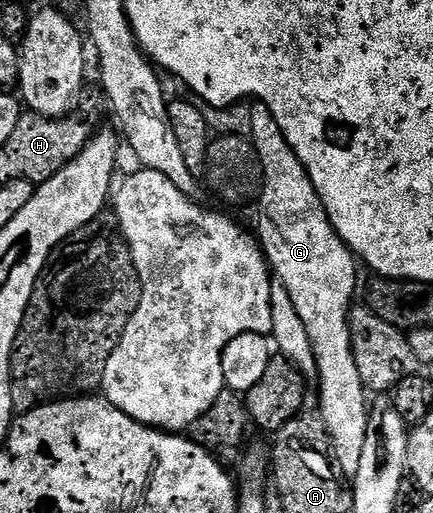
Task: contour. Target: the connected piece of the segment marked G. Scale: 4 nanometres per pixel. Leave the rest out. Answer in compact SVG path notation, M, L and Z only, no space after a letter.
M256 102L252 106L253 129L250 136L257 157L263 170L263 186L257 203L263 208L259 211L259 231L257 242L278 282L289 289L289 297L297 308L297 317L305 324L305 333L309 333L309 341L315 354L315 370L319 379L318 414L323 416L329 429L331 444L335 450L335 460L344 476L354 477L357 469L361 469L361 453L365 450L365 433L369 425L369 398L361 381L359 366L355 360L355 341L351 326L351 309L355 295L355 266L357 260L351 250L341 241L341 237L333 229L329 217L325 213L325 205L321 205L321 197L317 197L317 189L313 189L313 181L309 181L309 173L305 173L305 165L297 161L297 153L289 149L289 141L285 141L285 133L281 133L281 125L273 121L273 113L264 103Z

